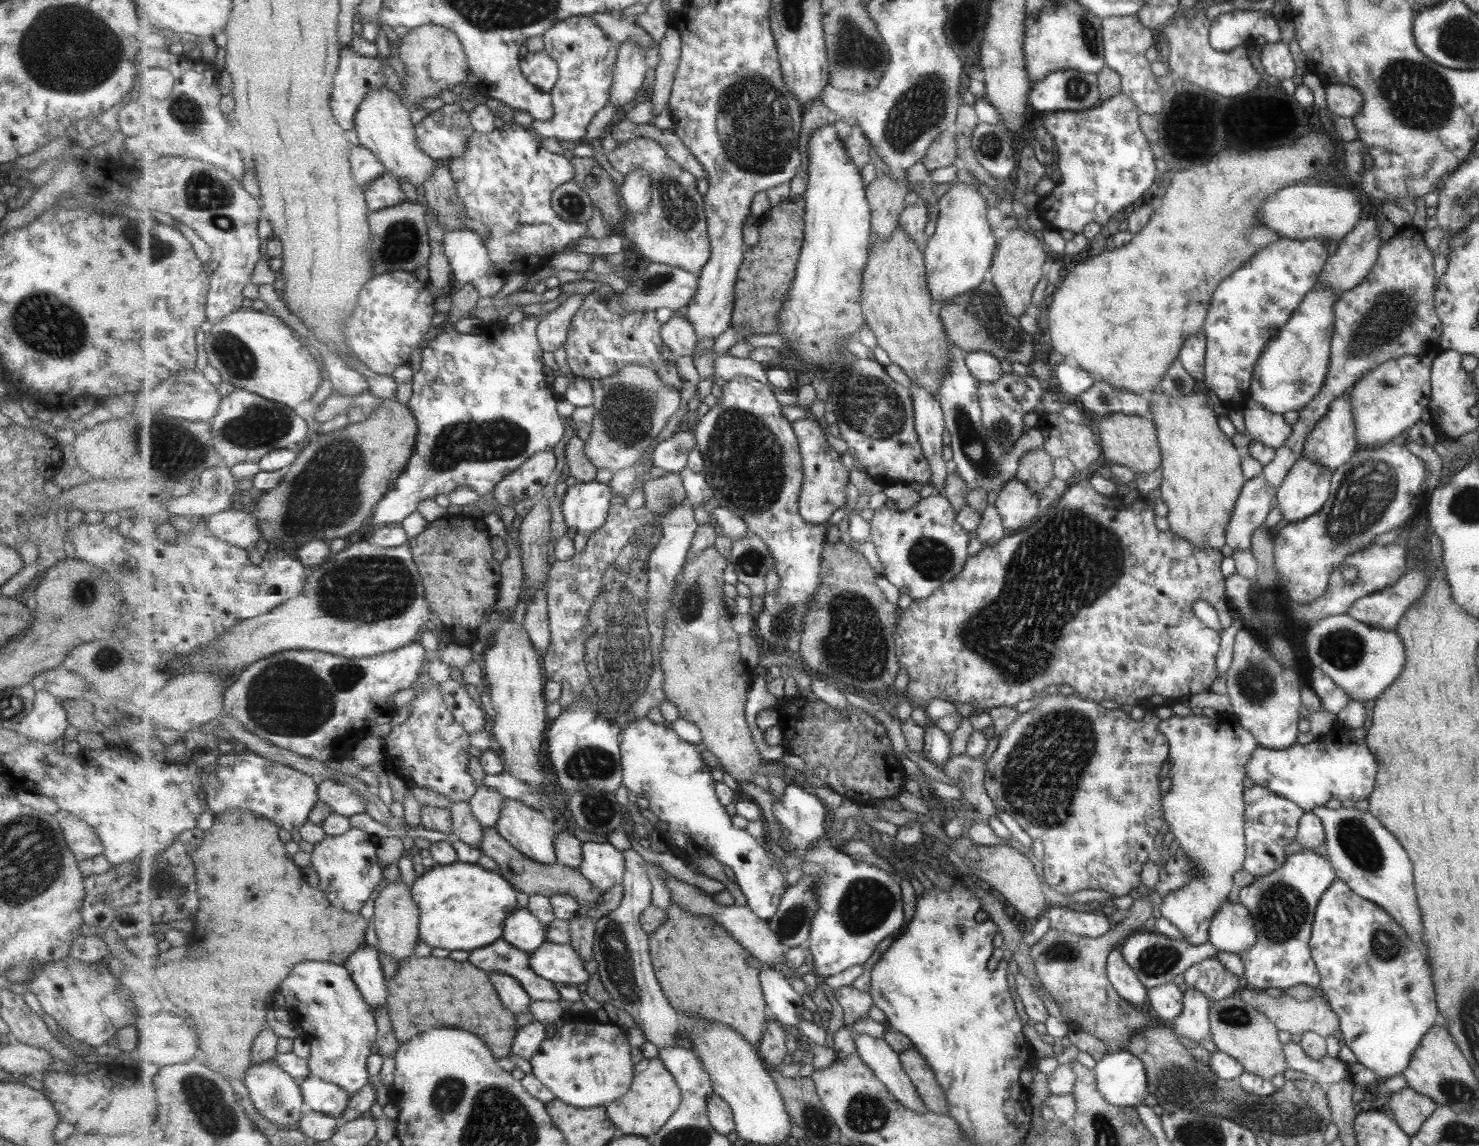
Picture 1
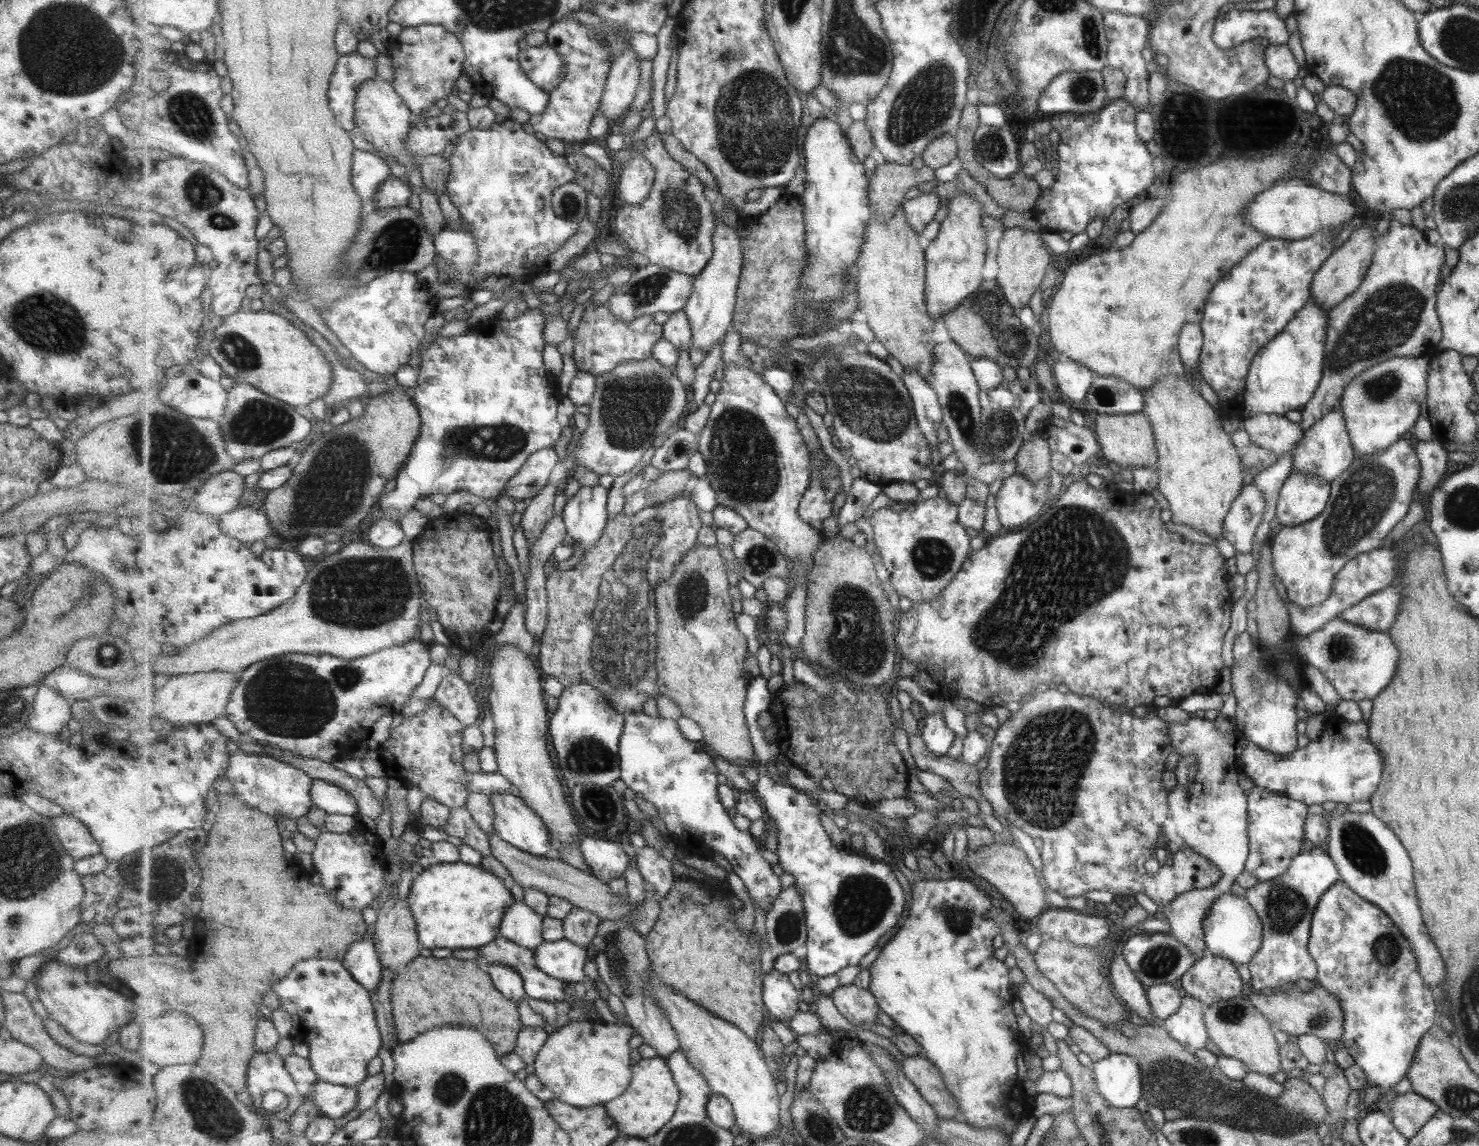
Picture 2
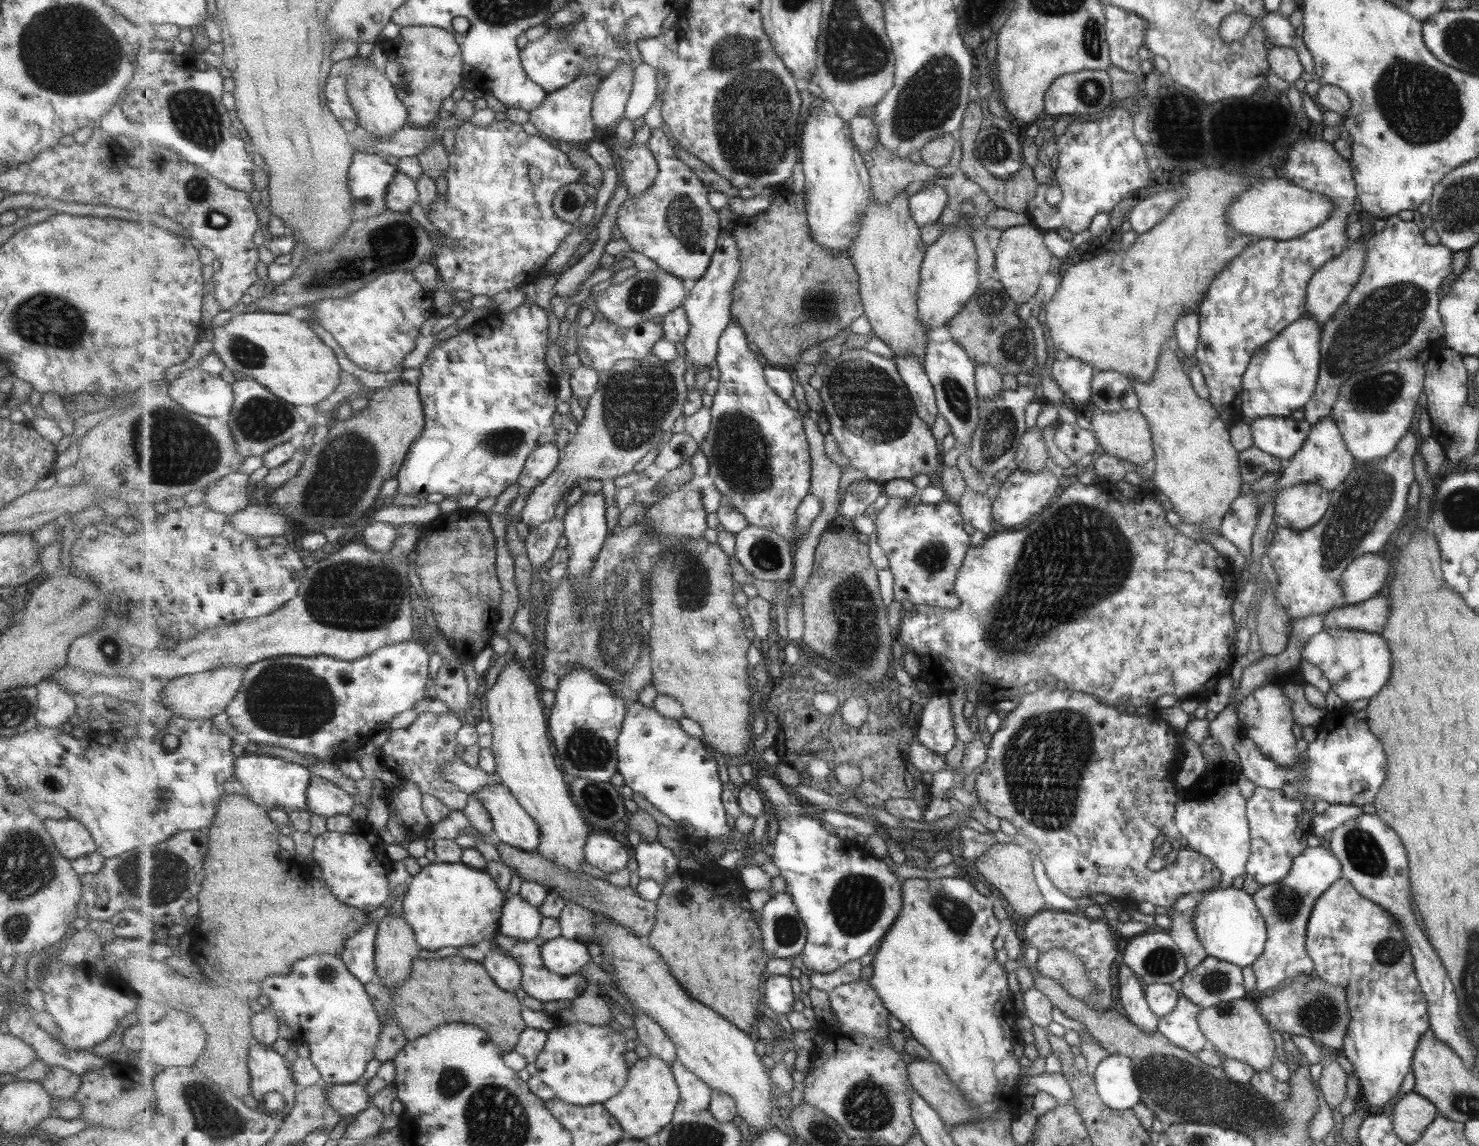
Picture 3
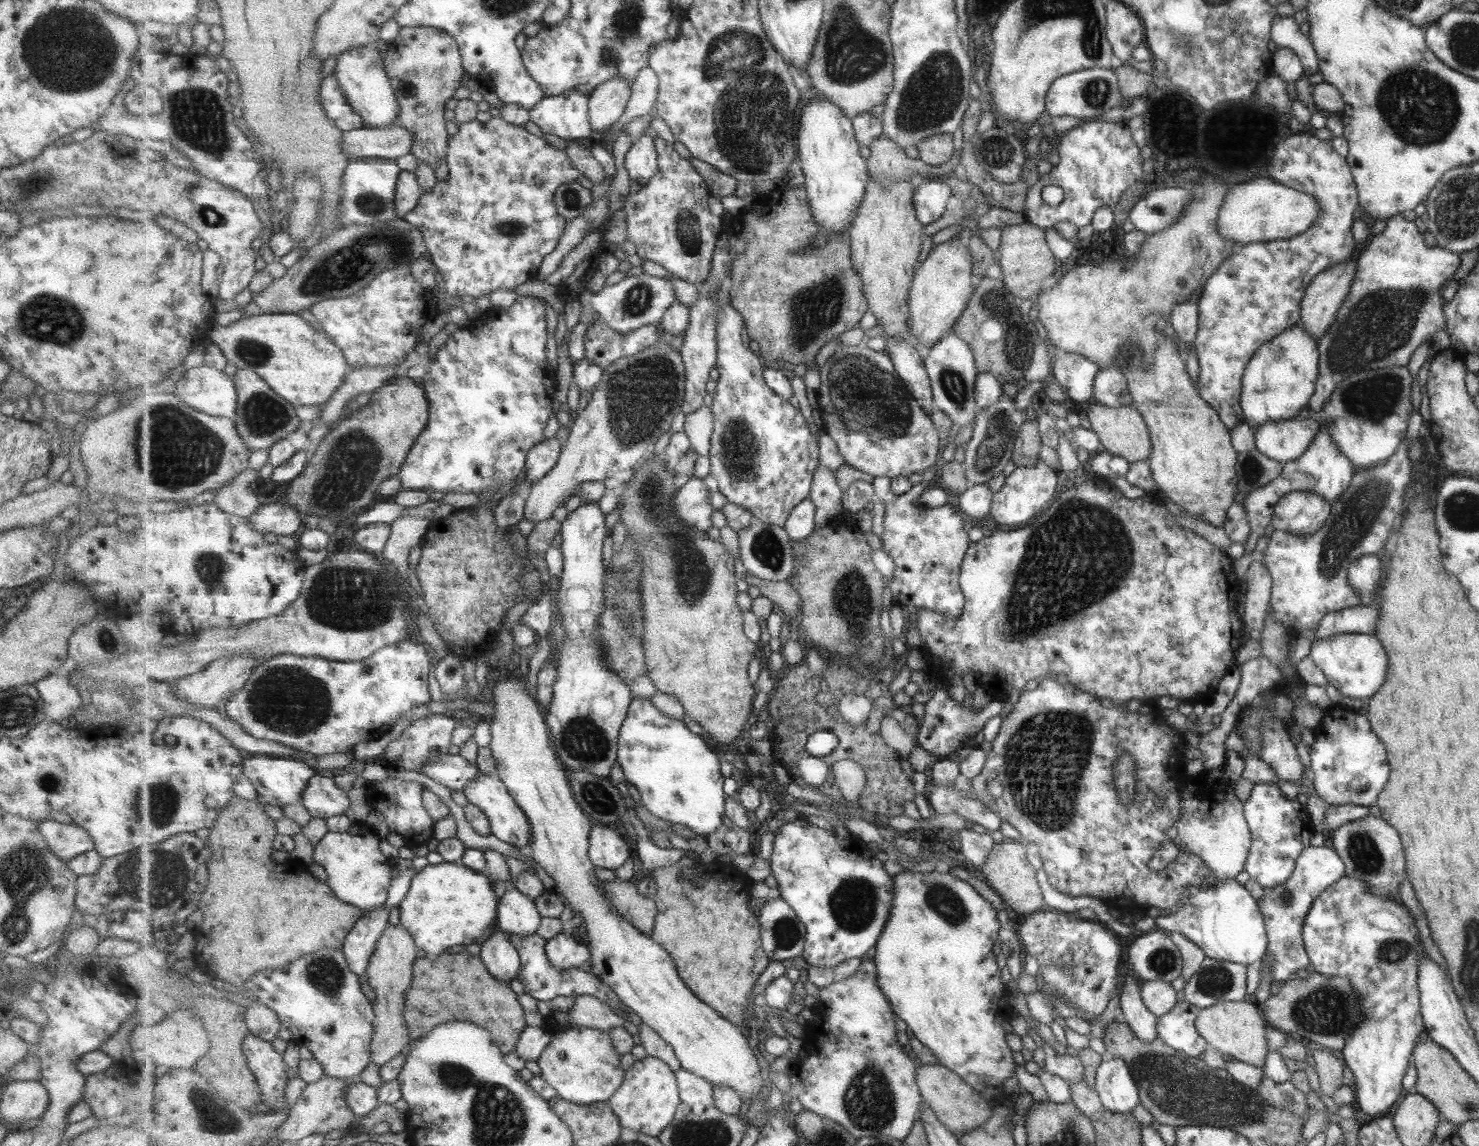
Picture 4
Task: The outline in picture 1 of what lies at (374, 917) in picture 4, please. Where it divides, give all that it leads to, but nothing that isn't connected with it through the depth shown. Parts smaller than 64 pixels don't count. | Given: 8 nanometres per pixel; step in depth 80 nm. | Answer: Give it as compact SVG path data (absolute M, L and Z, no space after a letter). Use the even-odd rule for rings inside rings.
M364 946L352 954L344 965L357 983L365 1002L375 1014L379 1008L387 1006L390 989L379 962L379 949Z

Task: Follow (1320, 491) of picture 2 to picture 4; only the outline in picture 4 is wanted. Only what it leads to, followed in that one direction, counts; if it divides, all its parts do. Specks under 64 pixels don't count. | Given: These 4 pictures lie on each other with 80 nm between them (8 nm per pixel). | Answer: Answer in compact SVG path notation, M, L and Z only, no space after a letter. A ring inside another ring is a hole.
M1293 491L1283 494L1274 504L1271 526L1294 535L1308 535L1319 530L1331 514L1330 504L1313 492Z

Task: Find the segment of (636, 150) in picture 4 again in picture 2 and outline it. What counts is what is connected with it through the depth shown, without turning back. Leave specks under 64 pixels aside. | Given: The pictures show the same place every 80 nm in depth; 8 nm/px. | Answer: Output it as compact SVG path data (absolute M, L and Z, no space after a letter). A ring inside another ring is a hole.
M638 154L623 165L618 185L619 198L627 204L641 204L649 198L655 181L655 167L649 159Z

